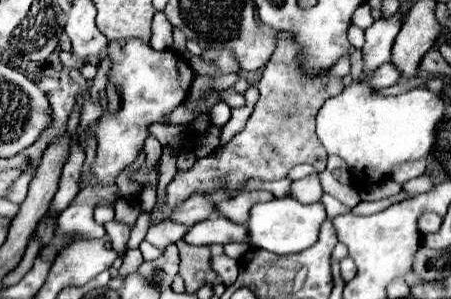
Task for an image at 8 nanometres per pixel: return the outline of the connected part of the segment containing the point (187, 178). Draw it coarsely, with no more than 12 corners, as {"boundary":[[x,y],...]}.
{"boundary":[[278,40],[246,126],[178,174],[164,220],[194,192],[234,196],[250,178],[326,168],[316,114],[340,94]]}

